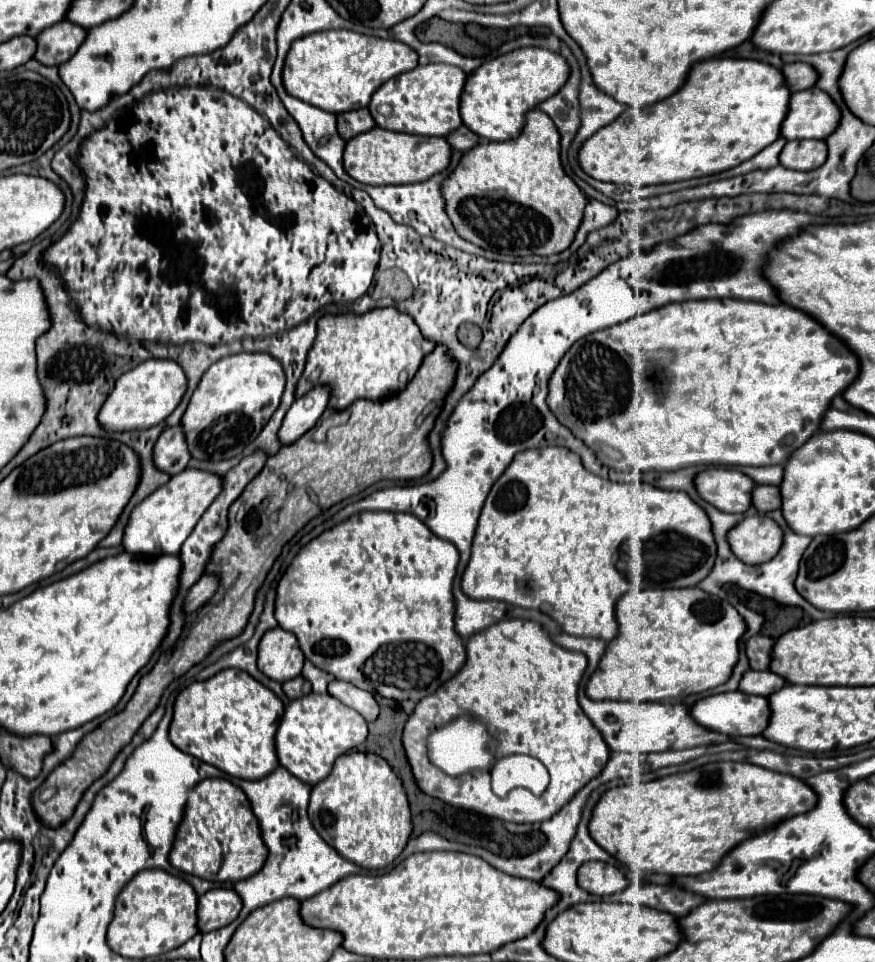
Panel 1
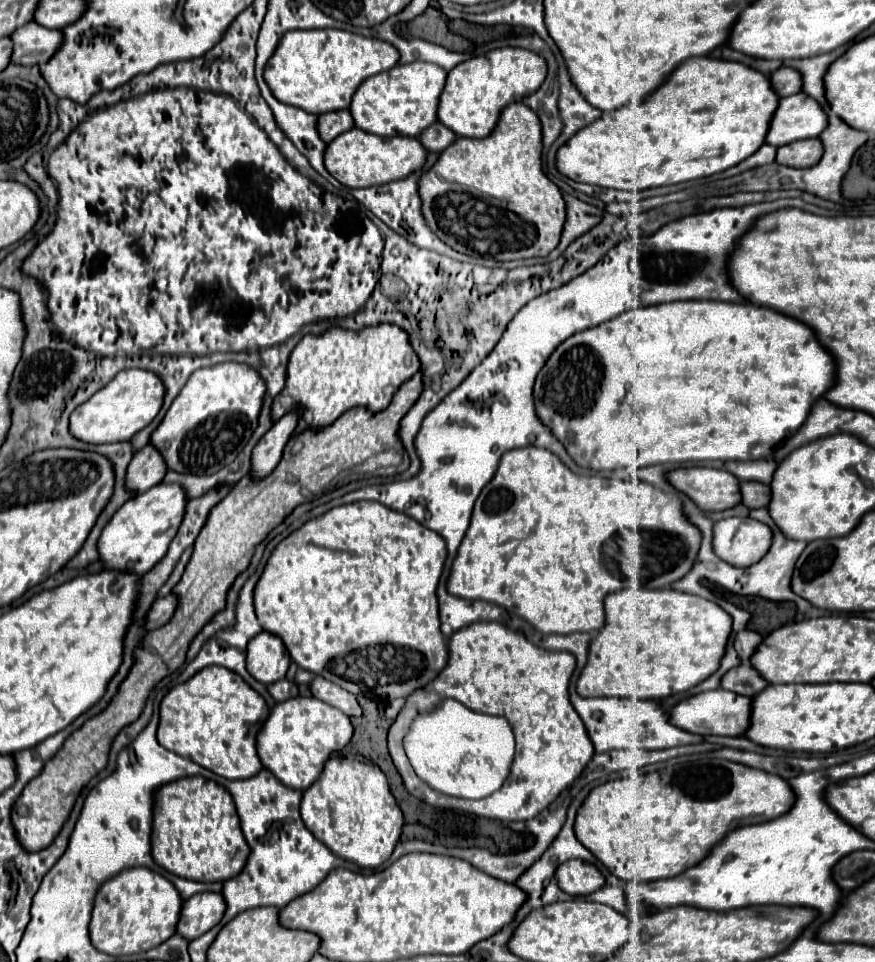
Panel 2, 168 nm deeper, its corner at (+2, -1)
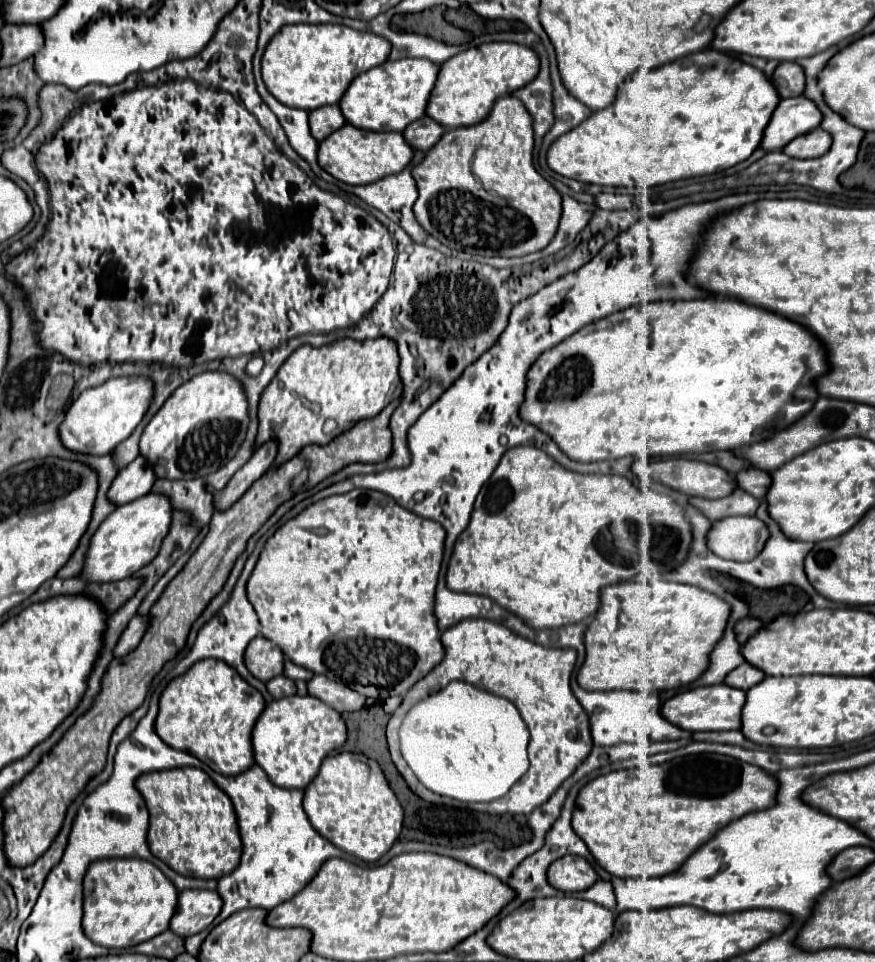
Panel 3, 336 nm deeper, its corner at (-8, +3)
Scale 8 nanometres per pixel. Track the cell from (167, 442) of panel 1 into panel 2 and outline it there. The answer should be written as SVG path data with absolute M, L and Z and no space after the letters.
M148 444L138 454L134 454L128 466L126 486L134 492L144 492L154 484L160 484L166 472L168 466L164 464L164 456L160 456L158 448L152 448L152 444Z

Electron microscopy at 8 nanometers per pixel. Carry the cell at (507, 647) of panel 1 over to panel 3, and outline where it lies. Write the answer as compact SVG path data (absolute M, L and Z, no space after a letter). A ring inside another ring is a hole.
M468 618L458 624L454 624L450 630L444 630L440 636L440 642L444 646L444 658L442 662L430 670L428 676L424 676L410 692L404 696L402 704L392 714L388 726L386 726L386 740L388 750L392 756L392 762L396 764L398 772L406 780L408 788L420 796L426 802L432 804L444 804L454 808L470 808L476 812L488 812L488 814L530 814L538 804L544 804L556 788L576 770L578 764L584 762L584 758L592 750L590 740L590 728L588 728L588 716L584 708L578 704L570 690L570 674L576 664L576 652L574 648L546 648L536 642L530 642L506 626L498 622L490 622L486 618ZM452 680L464 680L470 682L486 692L492 692L496 696L508 698L516 704L520 710L526 726L530 728L530 744L528 744L528 756L530 756L530 768L514 788L502 800L494 800L490 804L462 804L444 796L438 796L422 784L418 784L418 778L410 768L406 768L406 762L402 760L400 748L398 748L398 728L402 724L402 718L406 712L420 702L422 698L440 692L444 686L448 686Z

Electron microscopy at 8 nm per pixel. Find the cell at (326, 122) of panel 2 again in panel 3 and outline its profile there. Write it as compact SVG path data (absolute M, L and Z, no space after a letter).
M336 104L332 106L322 106L310 112L310 134L316 140L324 140L326 136L330 136L330 132L342 128L346 124L340 108Z

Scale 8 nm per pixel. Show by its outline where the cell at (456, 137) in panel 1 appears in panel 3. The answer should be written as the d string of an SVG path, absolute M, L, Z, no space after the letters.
M422 118L422 120L414 120L414 124L408 124L402 136L414 150L426 152L438 142L442 132L444 132L442 126L436 124L432 118Z

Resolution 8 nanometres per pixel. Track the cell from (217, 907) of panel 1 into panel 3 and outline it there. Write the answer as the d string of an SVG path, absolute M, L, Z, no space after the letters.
M182 890L178 892L178 908L170 920L170 930L186 938L198 934L218 916L222 898L212 890Z

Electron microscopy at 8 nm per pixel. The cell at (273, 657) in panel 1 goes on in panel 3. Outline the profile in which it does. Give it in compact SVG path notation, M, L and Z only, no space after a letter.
M256 636L244 652L244 664L254 678L268 682L270 678L282 674L284 654L276 644L270 644L266 638Z

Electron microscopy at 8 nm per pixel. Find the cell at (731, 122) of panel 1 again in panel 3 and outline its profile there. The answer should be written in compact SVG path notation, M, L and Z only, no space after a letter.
M700 50L694 54L688 54L684 58L678 58L670 64L664 64L660 68L642 72L642 68L638 72L632 72L628 76L628 80L624 80L622 88L618 88L618 96L614 98L614 104L610 104L610 108L592 112L582 124L578 124L576 128L572 128L570 132L566 132L564 136L560 136L560 140L556 140L548 152L546 152L546 164L550 170L554 170L560 176L566 178L574 178L586 184L600 184L600 186L636 186L636 188L652 188L652 186L660 186L666 182L674 182L674 180L684 180L684 178L694 178L694 176L704 176L704 174L714 174L720 170L726 170L742 160L746 160L760 144L764 128L770 122L770 116L774 112L774 108L778 106L780 96L776 92L776 88L768 82L768 78L756 70L750 64L742 64L740 60L728 58L724 52L716 52L716 50Z

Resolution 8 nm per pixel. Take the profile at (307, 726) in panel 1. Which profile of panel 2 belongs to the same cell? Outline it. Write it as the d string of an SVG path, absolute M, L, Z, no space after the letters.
M298 696L272 708L258 734L258 756L282 784L306 790L318 780L330 754L342 750L352 740L352 734L354 726L344 712L314 696Z

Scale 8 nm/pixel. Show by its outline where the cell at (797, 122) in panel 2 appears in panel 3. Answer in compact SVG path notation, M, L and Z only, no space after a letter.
M804 96L784 98L776 106L772 120L764 130L760 148L764 148L766 152L782 150L782 146L786 146L796 136L806 134L812 128L818 128L820 122L822 122L822 114L812 104L812 100Z

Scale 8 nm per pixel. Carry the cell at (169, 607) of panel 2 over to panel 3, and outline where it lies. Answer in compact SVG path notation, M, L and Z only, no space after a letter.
M134 616L130 620L130 624L122 632L122 636L120 636L120 640L118 640L116 648L114 648L114 658L122 658L122 656L130 654L138 646L138 642L142 640L142 636L144 636L144 632L148 628L146 620L148 620L148 616Z

